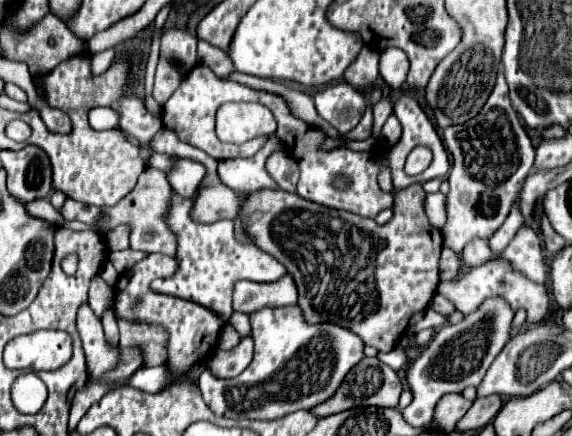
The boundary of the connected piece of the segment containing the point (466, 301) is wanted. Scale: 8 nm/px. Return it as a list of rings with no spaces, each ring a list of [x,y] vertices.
[[[492,261],[492,263],[486,263],[484,267],[478,267],[478,269],[470,269],[466,275],[462,275],[458,281],[448,281],[448,283],[440,283],[438,285],[438,293],[442,297],[446,297],[448,301],[452,301],[452,305],[456,307],[456,311],[460,313],[472,313],[484,299],[488,297],[494,297],[494,295],[500,295],[504,297],[512,309],[520,309],[524,307],[528,311],[528,319],[526,323],[540,323],[546,313],[550,311],[550,303],[548,303],[548,293],[546,293],[546,287],[544,285],[538,285],[538,283],[532,283],[528,281],[526,277],[522,277],[520,273],[512,271],[508,263],[502,263],[502,261]]]

